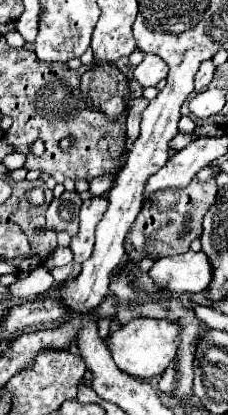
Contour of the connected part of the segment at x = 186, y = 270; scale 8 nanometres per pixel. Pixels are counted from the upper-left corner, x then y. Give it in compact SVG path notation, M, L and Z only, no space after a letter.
M203 251L163 257L163 261L155 261L149 273L155 281L171 285L177 293L201 293L211 281L211 265Z

